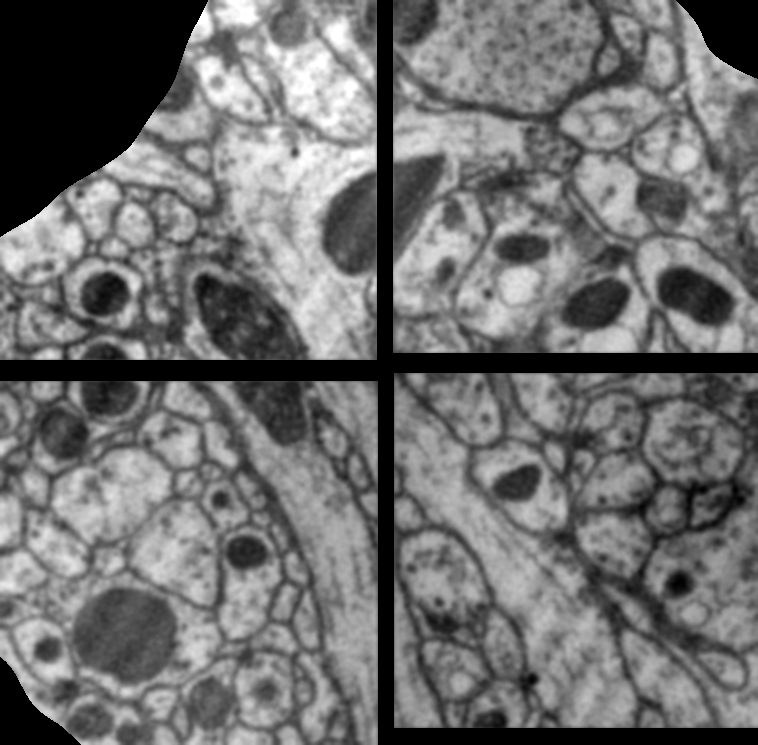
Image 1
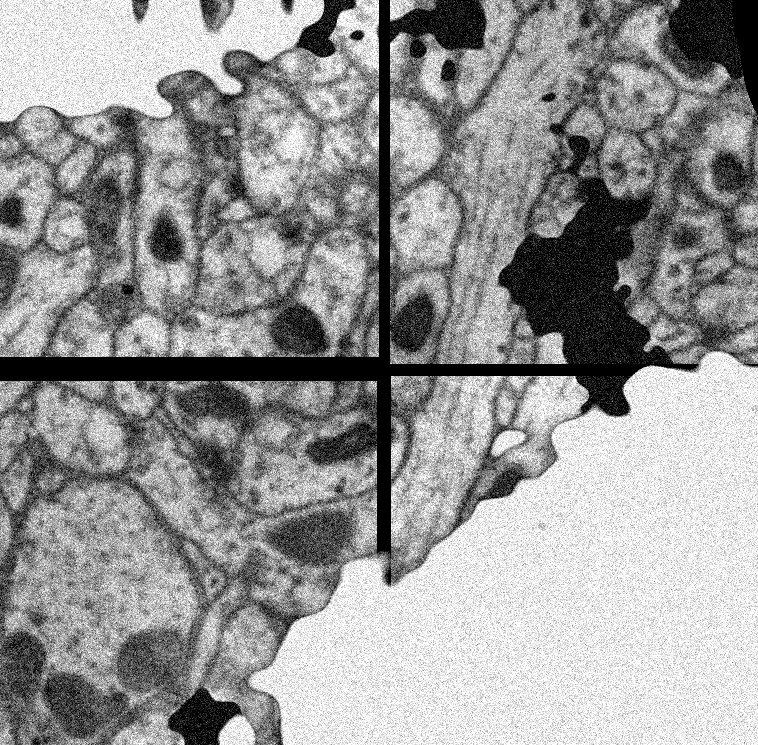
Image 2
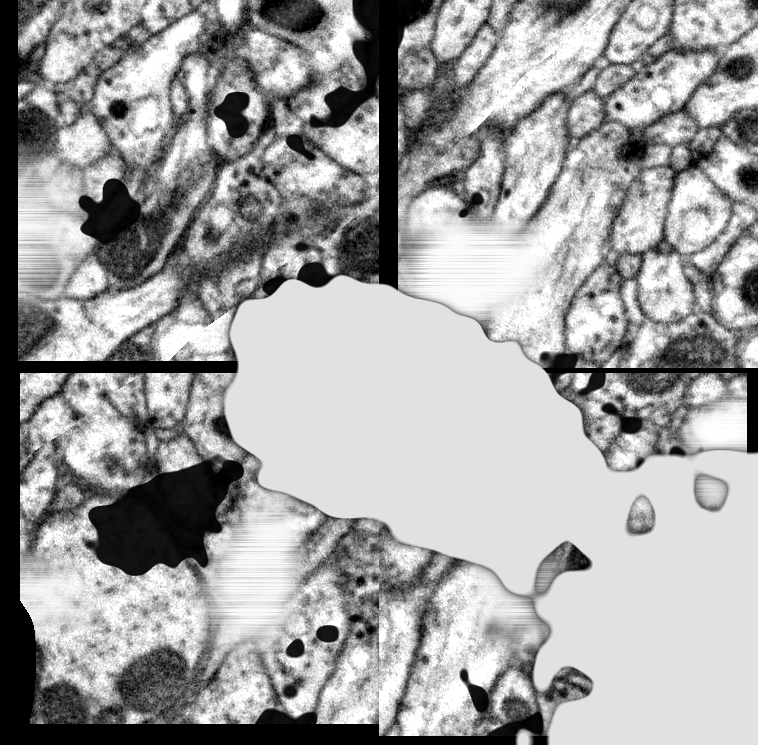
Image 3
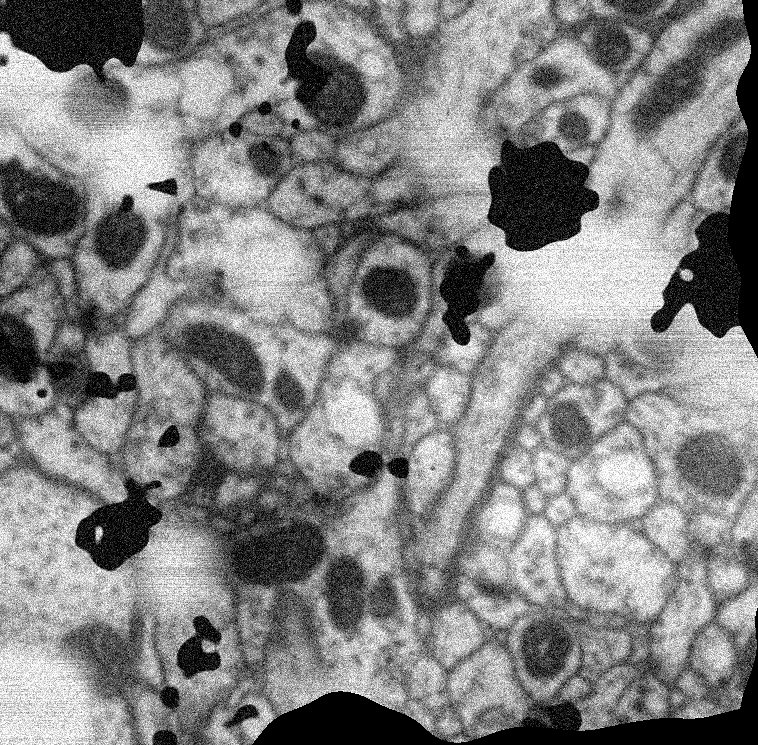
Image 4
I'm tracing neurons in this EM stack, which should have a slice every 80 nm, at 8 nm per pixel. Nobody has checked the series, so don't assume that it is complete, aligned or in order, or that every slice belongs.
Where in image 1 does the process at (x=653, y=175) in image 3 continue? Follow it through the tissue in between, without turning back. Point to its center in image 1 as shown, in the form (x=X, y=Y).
(x=500, y=647)

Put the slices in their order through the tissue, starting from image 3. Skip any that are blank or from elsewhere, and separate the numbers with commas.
3, 2, 1, 4

